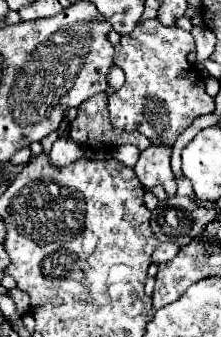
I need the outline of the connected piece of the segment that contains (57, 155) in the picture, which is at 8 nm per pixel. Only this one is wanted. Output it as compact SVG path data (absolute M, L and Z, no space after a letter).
M60 136L60 138L54 142L52 150L50 150L50 158L52 158L52 162L58 164L58 166L76 162L76 160L82 158L82 156L84 156L84 148L78 146L78 144L76 144L72 138L68 138L68 136Z

